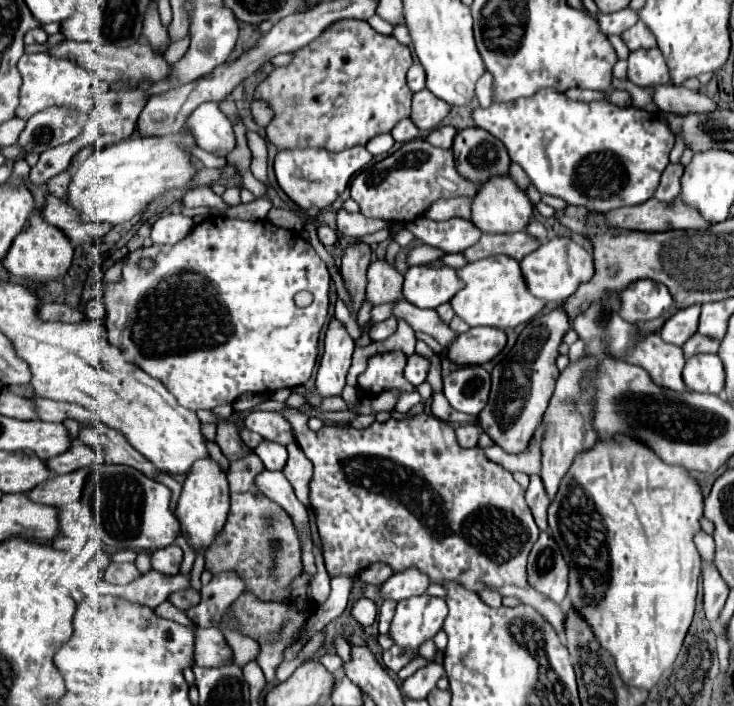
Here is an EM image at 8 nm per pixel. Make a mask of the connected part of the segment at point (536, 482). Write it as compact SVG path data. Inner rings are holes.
M538 474L530 476L530 486L526 490L526 502L534 514L534 520L538 524L540 530L548 530L548 522L546 522L546 510L550 506L550 500L544 492L544 486L542 486L542 480Z

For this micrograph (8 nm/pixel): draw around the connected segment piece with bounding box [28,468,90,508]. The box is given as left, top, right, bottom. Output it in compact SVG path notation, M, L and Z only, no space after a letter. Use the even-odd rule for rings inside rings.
M86 468L64 474L64 476L54 476L52 480L36 486L34 490L28 492L30 500L40 502L40 504L50 504L50 506L66 506L72 502L78 502L82 498L82 488L86 484L86 476L90 472Z

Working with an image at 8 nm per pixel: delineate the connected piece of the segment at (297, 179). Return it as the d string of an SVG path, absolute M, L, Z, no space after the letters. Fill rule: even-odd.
M352 146L342 152L326 152L322 148L292 148L280 150L274 160L274 170L280 188L302 208L322 210L328 208L348 186L352 174L372 160L372 154L364 146Z

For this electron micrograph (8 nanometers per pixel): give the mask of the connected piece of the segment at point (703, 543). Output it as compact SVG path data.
M700 530L696 536L694 536L694 544L698 548L698 552L702 554L702 558L710 560L712 562L712 552L714 552L714 540L710 534L706 534L704 530Z

